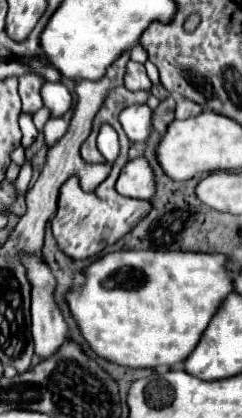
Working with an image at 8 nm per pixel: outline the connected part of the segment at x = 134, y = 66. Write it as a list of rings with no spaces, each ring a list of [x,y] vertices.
[[[128,62],[128,68],[126,68],[126,76],[124,76],[124,86],[130,90],[130,92],[138,92],[138,90],[150,90],[152,88],[152,82],[146,74],[146,68],[144,64],[138,64],[138,62]]]

